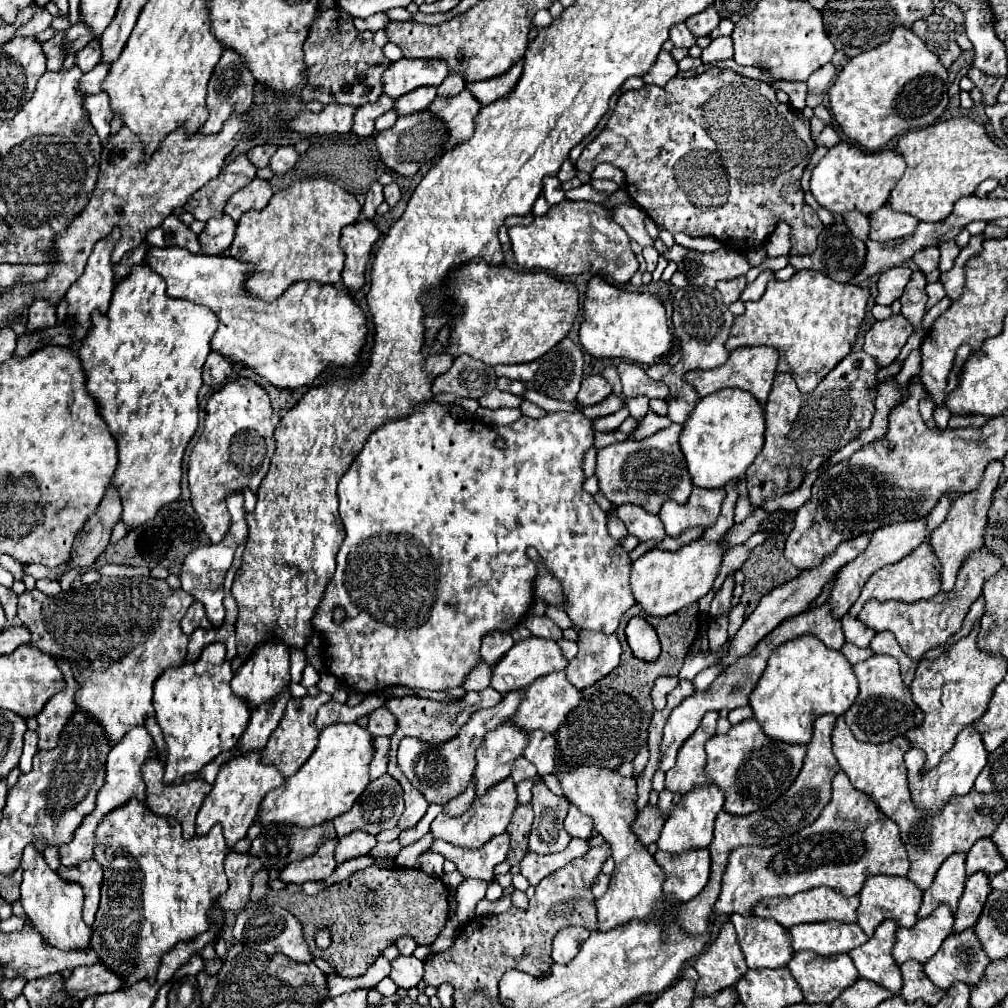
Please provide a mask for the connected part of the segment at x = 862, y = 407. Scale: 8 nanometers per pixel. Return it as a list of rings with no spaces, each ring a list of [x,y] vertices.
[[[853,351],[843,357],[841,363],[811,393],[801,393],[791,375],[775,375],[773,391],[765,405],[765,445],[745,475],[753,509],[763,507],[767,499],[787,495],[789,467],[801,467],[803,475],[809,475],[815,471],[815,467],[831,459],[839,447],[851,443],[855,435],[863,433],[871,425],[879,369],[881,367],[875,363],[875,359],[871,359],[871,355],[865,351]]]

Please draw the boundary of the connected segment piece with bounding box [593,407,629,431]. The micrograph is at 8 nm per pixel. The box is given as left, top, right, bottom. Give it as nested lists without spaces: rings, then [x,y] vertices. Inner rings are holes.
[[[621,407],[617,413],[611,413],[607,417],[597,417],[593,419],[593,429],[595,431],[613,431],[621,425],[621,421],[625,421],[629,417],[627,407]]]

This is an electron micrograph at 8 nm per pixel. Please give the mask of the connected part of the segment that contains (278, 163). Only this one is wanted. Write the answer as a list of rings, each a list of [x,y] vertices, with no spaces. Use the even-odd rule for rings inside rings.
[[[283,145],[271,157],[269,167],[273,169],[273,173],[285,173],[285,171],[289,171],[295,165],[297,157],[299,157],[299,153],[297,153],[297,149],[293,145]]]

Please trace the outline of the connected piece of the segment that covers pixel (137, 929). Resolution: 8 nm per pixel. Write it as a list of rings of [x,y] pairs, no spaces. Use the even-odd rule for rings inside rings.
[[[131,799],[123,807],[109,811],[95,831],[95,857],[105,871],[101,887],[101,905],[93,923],[91,947],[97,951],[99,961],[113,967],[125,977],[125,987],[147,977],[155,981],[161,957],[171,951],[179,941],[189,941],[209,929],[209,907],[213,899],[227,891],[227,877],[223,861],[227,855],[227,843],[219,823],[207,835],[195,835],[183,839],[177,819],[159,817],[149,807]]]

